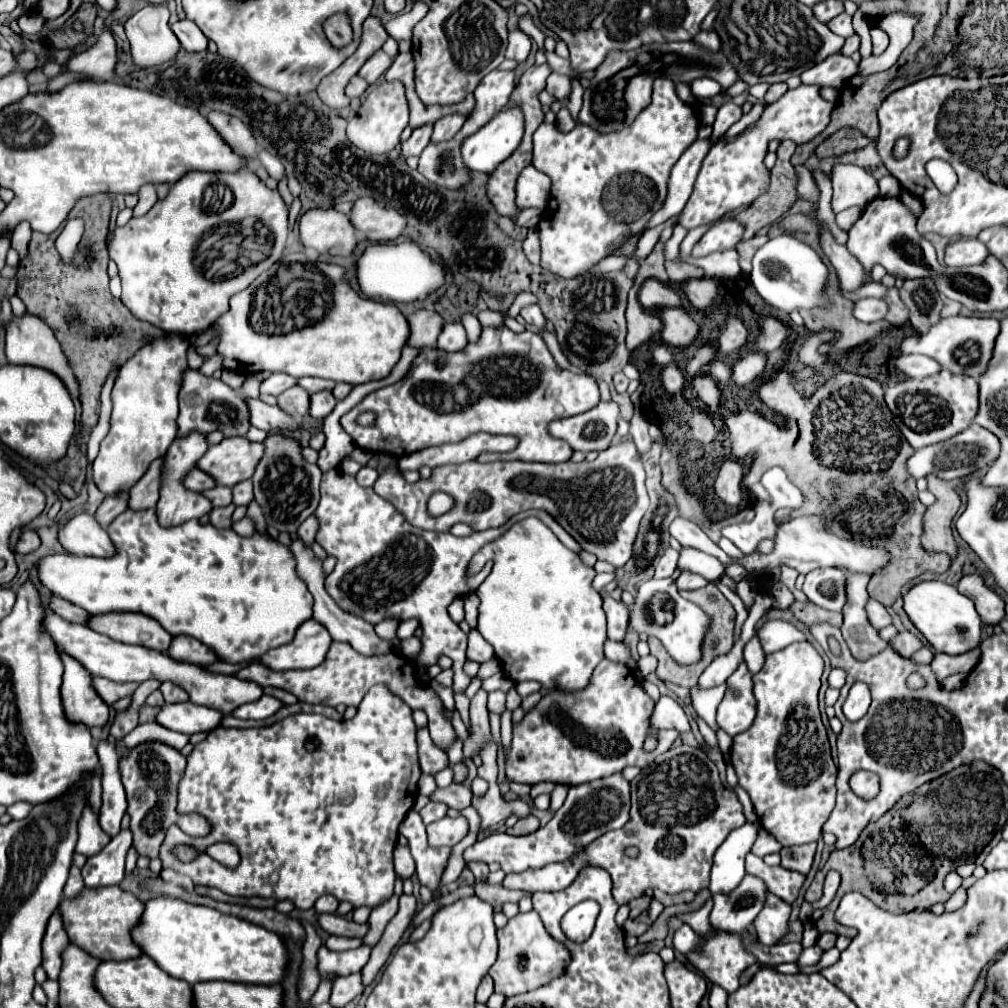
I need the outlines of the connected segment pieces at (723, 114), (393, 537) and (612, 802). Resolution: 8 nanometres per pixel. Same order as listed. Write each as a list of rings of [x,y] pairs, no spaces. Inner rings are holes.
[[[732,101],[724,103],[724,105],[718,109],[718,113],[716,113],[716,123],[714,123],[714,135],[712,135],[712,139],[718,141],[718,137],[720,137],[734,121],[738,121],[738,115],[742,117],[742,109],[740,109],[736,103],[732,103]]]
[[[340,469],[322,473],[320,495],[320,505],[314,511],[314,517],[318,519],[316,543],[328,555],[336,557],[336,567],[324,581],[324,585],[328,583],[328,595],[336,601],[336,605],[342,607],[342,611],[354,613],[372,625],[386,617],[396,621],[416,619],[422,629],[422,649],[414,657],[414,663],[418,667],[430,667],[438,663],[440,655],[448,655],[454,661],[454,691],[464,691],[470,685],[470,677],[462,671],[466,661],[468,635],[450,619],[446,607],[456,597],[474,593],[492,569],[492,563],[488,561],[482,571],[470,575],[470,559],[486,543],[494,541],[516,521],[526,517],[538,517],[570,551],[580,551],[580,545],[554,521],[554,517],[538,509],[522,511],[498,529],[478,531],[470,537],[454,537],[450,533],[432,533],[410,525],[402,513],[390,505],[390,501],[382,499],[372,489],[356,485],[354,477],[342,473]]]
[[[614,773],[604,779],[596,779],[590,783],[574,785],[568,791],[564,805],[556,811],[556,815],[548,821],[546,827],[522,837],[514,837],[508,833],[490,833],[488,837],[476,841],[472,847],[464,851],[464,861],[498,861],[504,873],[522,873],[526,869],[542,869],[550,863],[568,861],[578,855],[582,847],[586,847],[592,839],[598,839],[606,831],[624,827],[630,811],[630,783]]]

